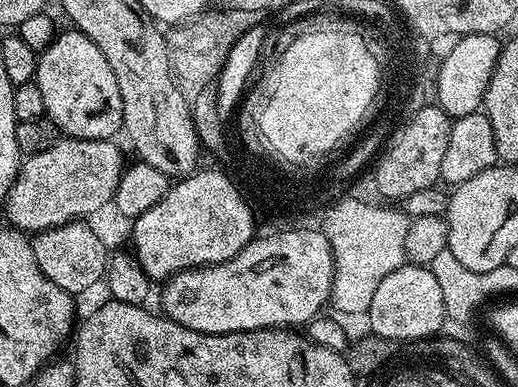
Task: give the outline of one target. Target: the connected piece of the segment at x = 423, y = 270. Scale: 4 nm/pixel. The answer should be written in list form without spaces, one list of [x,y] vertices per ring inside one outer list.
[[[406,263],[382,283],[378,283],[378,291],[374,291],[374,299],[366,314],[368,329],[379,336],[423,336],[432,335],[432,329],[438,334],[443,327],[444,303],[442,290],[438,288],[438,279],[434,279],[431,268]]]

